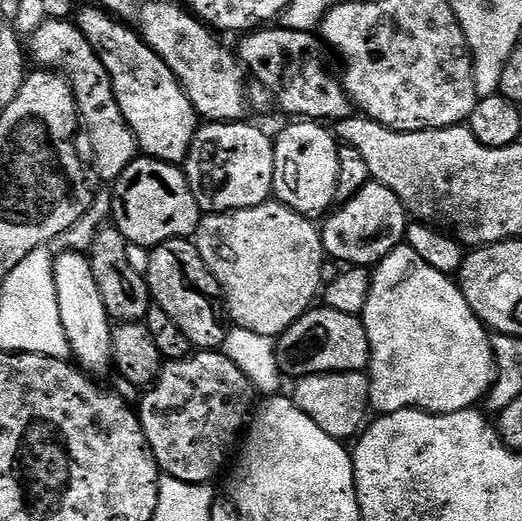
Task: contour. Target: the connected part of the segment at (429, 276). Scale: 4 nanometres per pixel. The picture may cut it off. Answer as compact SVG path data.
M402 244L394 248L394 252L387 254L381 262L376 263L372 270L372 287L370 296L366 300L366 308L362 315L366 328L366 336L370 340L372 359L368 362L368 404L377 415L393 414L399 410L424 410L427 414L453 414L463 410L471 410L477 404L485 401L486 395L496 381L496 363L492 357L492 340L487 326L480 317L466 304L466 296L462 296L459 285L449 275L438 272L438 268L430 268L414 248Z

